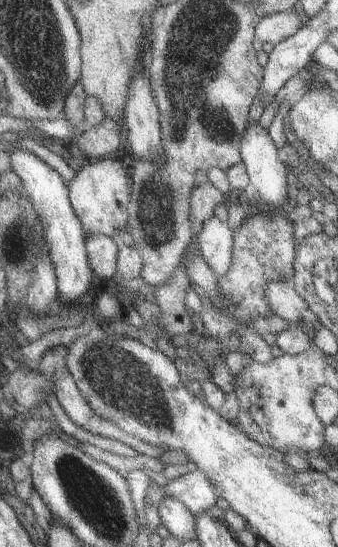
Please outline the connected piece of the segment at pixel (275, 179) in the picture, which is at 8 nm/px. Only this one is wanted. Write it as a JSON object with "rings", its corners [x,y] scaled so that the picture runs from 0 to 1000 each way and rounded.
{"rings":[[[766,225],[737,229],[716,265],[716,298],[728,305],[743,335],[743,351],[766,358],[805,384],[834,386],[834,375],[852,366],[855,302],[825,283],[814,258]]]}

